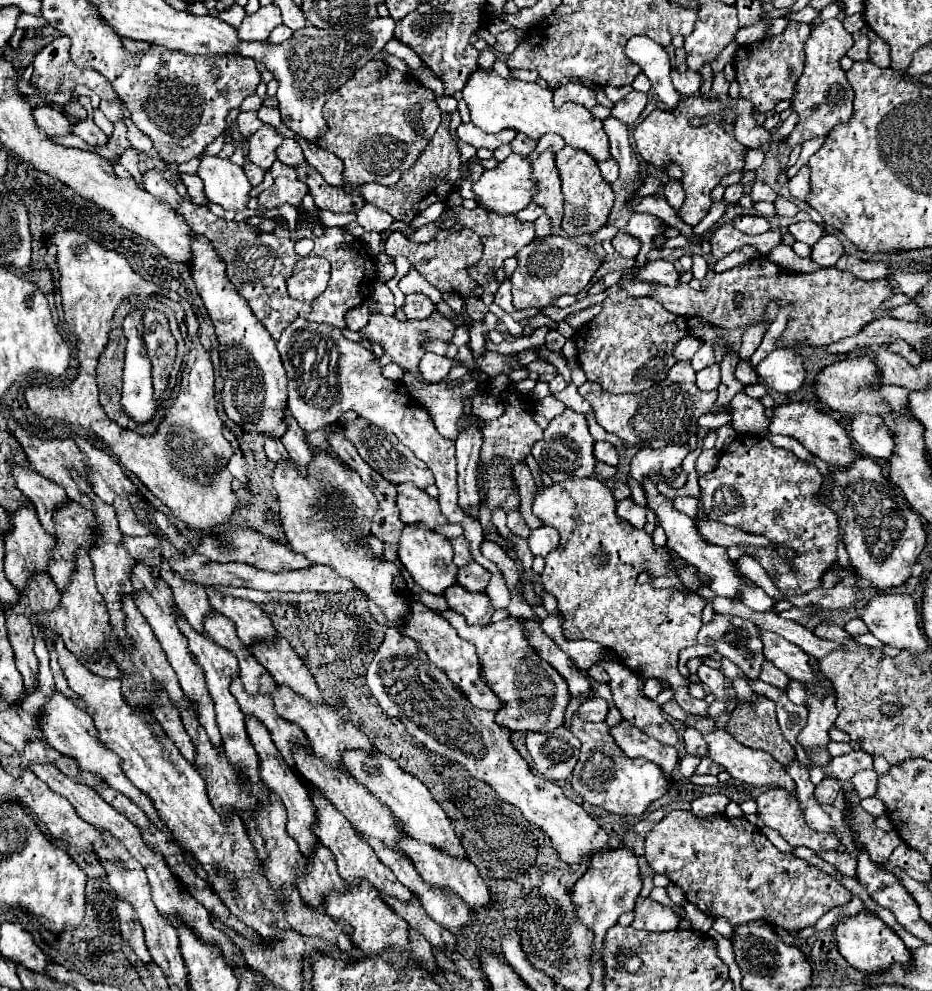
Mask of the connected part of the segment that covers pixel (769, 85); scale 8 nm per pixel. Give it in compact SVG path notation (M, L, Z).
M788 22L786 30L774 38L756 40L752 44L744 44L734 54L734 70L736 80L740 84L740 94L748 98L758 112L774 110L780 100L790 100L794 96L794 88L798 76L804 68L804 42L810 36L810 24L804 22Z

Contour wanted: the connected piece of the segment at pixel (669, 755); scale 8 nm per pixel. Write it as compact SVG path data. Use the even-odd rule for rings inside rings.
M622 720L620 724L610 728L610 734L618 748L630 756L630 758L646 758L650 762L656 762L668 776L672 776L676 764L678 764L678 752L672 746L664 746L658 740L646 736L640 728L630 724L628 720Z

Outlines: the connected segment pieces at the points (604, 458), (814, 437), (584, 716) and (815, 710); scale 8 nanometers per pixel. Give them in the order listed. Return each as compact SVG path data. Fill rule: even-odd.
M596 442L594 456L596 456L596 460L600 460L604 464L610 464L610 466L618 464L618 452L610 442Z
M786 402L774 408L774 416L770 418L768 430L772 434L786 434L796 438L808 452L820 456L828 464L836 466L848 466L854 460L854 452L850 448L850 438L846 436L846 430L826 412L812 404L804 402Z
M602 698L586 700L576 710L576 716L586 722L602 722L602 720L606 720L606 714L608 714L608 704Z
M808 692L808 722L798 734L798 744L806 750L806 756L810 760L810 766L826 766L830 764L832 756L828 752L830 742L830 728L834 726L834 720L838 716L836 708L836 696L826 696L822 700L816 700Z

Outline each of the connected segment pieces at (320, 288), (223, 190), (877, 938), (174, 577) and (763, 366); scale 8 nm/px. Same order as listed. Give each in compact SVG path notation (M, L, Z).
M306 256L294 264L288 280L288 294L294 300L314 300L326 290L330 280L330 262L320 256Z
M200 156L200 166L196 172L204 182L204 194L210 202L220 204L224 210L244 210L250 200L250 182L242 166L228 158Z
M868 910L840 920L836 924L834 936L836 936L838 952L844 956L844 960L864 974L886 970L890 964L908 964L910 962L910 950L904 946L904 942L876 914L872 914Z
M162 562L162 566L160 566L160 578L170 584L170 588L174 592L174 604L178 604L182 616L190 622L190 626L196 632L204 632L202 620L204 620L206 614L212 612L204 586L182 580L180 574L174 572L168 562Z
M790 348L772 350L756 368L758 376L776 392L792 394L804 388L806 370L802 358L796 356Z

